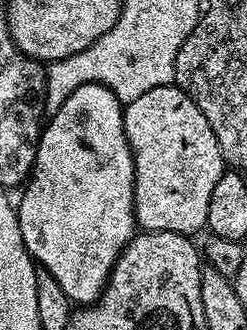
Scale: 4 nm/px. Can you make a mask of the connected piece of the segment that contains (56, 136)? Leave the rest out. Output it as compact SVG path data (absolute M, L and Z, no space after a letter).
M93 82L84 84L60 104L60 108L49 115L48 121L41 127L41 134L38 138L34 167L28 175L25 183L26 191L22 194L22 199L17 199L16 209L18 212L18 223L20 224L20 236L24 236L24 244L28 248L31 258L41 269L46 270L54 277L56 284L64 288L64 296L70 298L74 304L89 304L102 294L102 289L106 286L106 281L110 278L112 268L116 260L122 255L122 249L130 243L131 238L136 233L136 223L134 221L134 161L130 152L130 145L124 136L124 116L122 111L124 103L113 94L106 86L101 86Z

